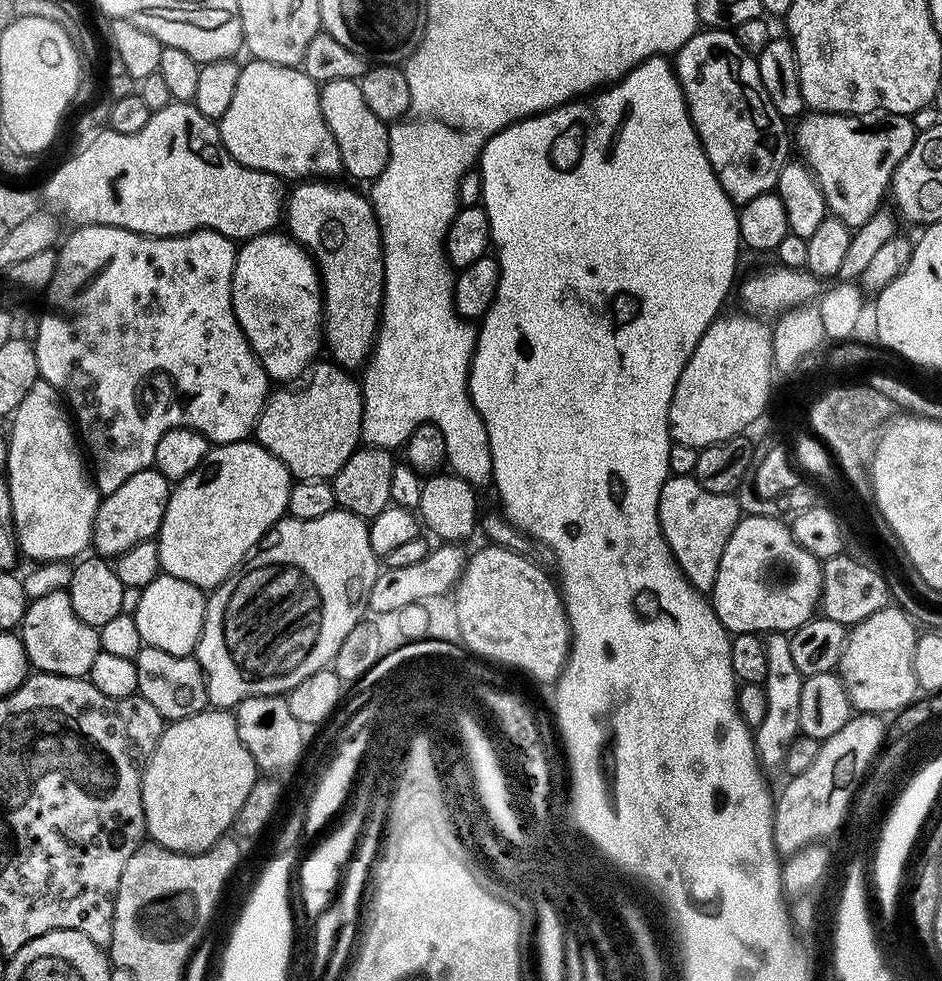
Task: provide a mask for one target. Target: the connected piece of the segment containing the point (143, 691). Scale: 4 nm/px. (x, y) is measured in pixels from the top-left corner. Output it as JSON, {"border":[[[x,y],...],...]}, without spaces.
{"border":[[[145,646],[136,655],[135,662],[138,670],[138,695],[146,698],[146,702],[150,702],[150,706],[154,706],[154,710],[158,710],[165,721],[185,720],[209,707],[208,683],[204,680],[199,659],[166,654],[166,650]]]}

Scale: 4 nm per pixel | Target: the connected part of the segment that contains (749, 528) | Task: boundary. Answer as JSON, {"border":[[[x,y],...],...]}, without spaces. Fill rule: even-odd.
{"border":[[[772,514],[745,515],[736,523],[736,528],[730,534],[730,542],[726,542],[726,550],[722,550],[722,562],[720,569],[716,572],[716,581],[710,593],[710,603],[722,626],[727,628],[729,633],[784,632],[784,634],[791,634],[796,628],[802,627],[817,615],[822,575],[821,561],[792,537],[791,527],[785,521],[783,524],[774,517],[775,515]],[[775,568],[781,568],[788,577],[785,580],[779,580],[772,573]]]}

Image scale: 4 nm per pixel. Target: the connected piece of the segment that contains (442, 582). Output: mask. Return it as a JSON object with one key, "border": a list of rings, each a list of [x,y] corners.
{"border":[[[440,542],[429,550],[422,562],[414,562],[411,566],[385,567],[377,571],[374,586],[368,592],[367,607],[376,612],[395,614],[402,610],[402,606],[424,604],[435,596],[446,595],[447,592],[449,595],[460,581],[464,566],[468,563],[469,553],[460,548],[463,547],[456,542]]]}

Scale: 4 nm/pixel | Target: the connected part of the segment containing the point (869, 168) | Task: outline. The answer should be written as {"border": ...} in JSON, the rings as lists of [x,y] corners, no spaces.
{"border":[[[812,112],[805,115],[797,128],[794,128],[794,144],[800,147],[803,163],[808,165],[824,195],[824,205],[835,219],[841,220],[849,230],[861,228],[875,214],[886,200],[892,175],[896,167],[906,158],[906,154],[916,141],[918,128],[912,125],[912,116],[893,112],[881,114],[867,112],[861,116],[849,116],[839,112]]]}

